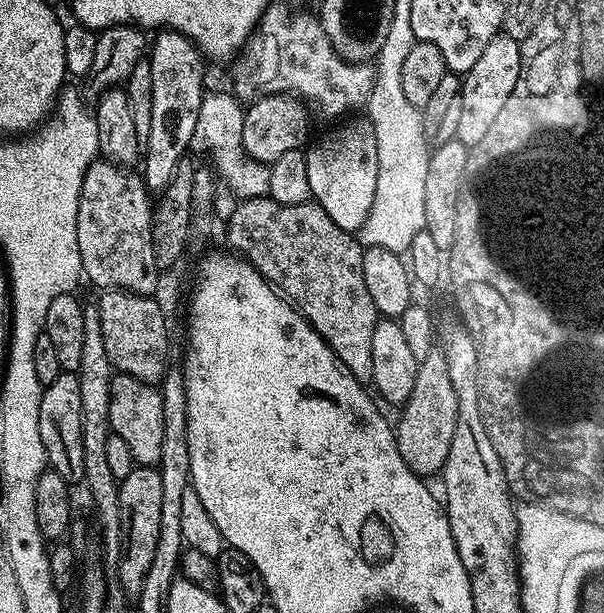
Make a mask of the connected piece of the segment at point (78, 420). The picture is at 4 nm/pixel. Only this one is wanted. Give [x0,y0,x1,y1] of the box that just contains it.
[39,371,84,485]

